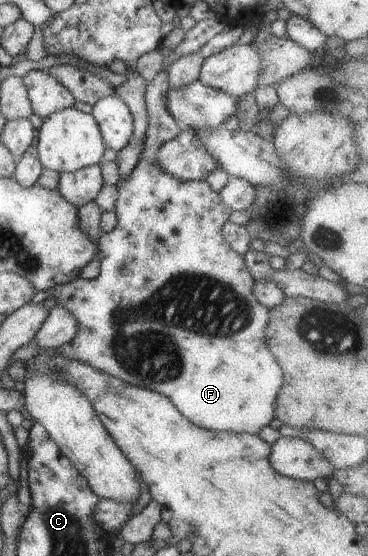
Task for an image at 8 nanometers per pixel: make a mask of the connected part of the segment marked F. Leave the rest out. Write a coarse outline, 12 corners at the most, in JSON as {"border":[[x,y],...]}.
{"border":[[147,84],[100,274],[50,294],[54,350],[258,435],[284,375],[205,181],[154,162],[183,128]]}

